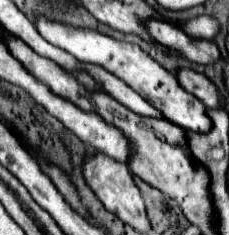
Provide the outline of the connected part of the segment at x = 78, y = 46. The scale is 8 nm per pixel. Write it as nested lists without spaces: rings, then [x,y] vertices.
[[[37,18],[35,26],[47,42],[63,48],[65,52],[75,56],[79,62],[99,64],[105,70],[109,70],[111,74],[115,74],[117,78],[121,78],[137,94],[141,94],[155,110],[159,110],[163,114],[163,118],[171,120],[173,124],[177,124],[185,130],[201,132],[201,134],[211,130],[213,124],[211,124],[211,118],[207,116],[205,104],[197,96],[193,96],[191,92],[181,88],[177,78],[171,72],[167,72],[163,66],[159,66],[153,58],[149,58],[139,46],[113,40],[113,38],[109,38],[105,34],[99,34],[99,32],[85,32],[85,30],[79,30],[79,28],[65,28],[65,24],[49,24],[49,20],[45,20],[45,18]]]

